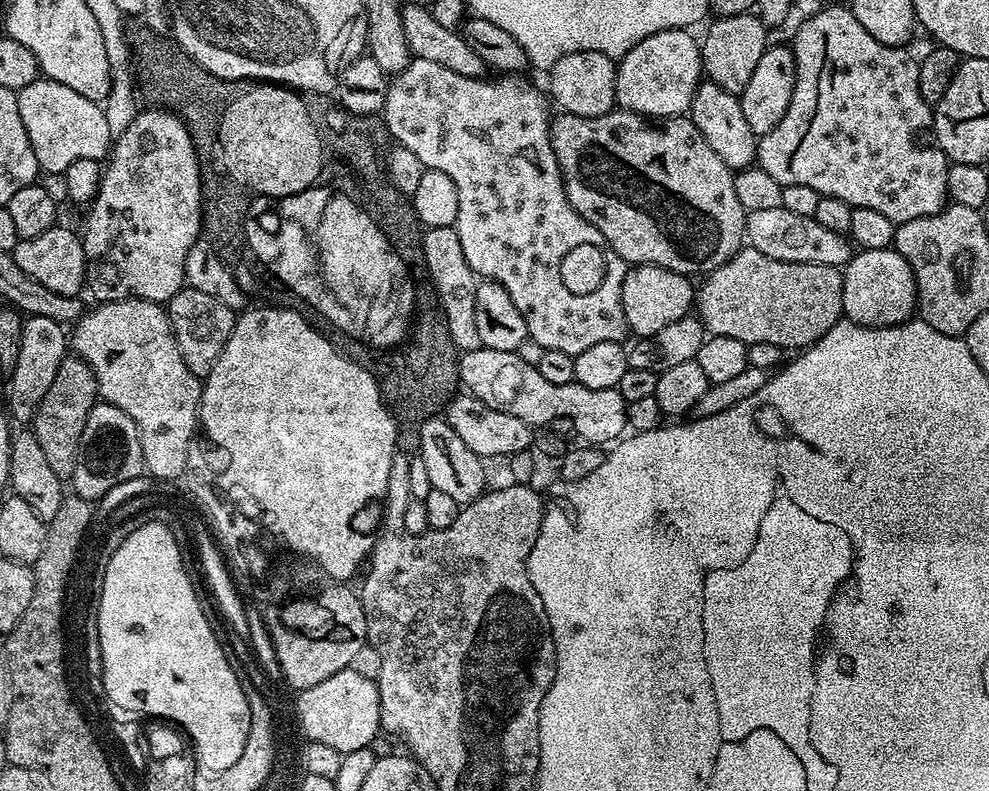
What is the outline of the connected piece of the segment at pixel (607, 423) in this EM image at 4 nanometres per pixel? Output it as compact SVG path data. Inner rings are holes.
M481 346L478 350L470 350L463 353L458 360L460 366L460 384L471 395L477 396L482 403L494 410L502 410L502 414L514 414L514 418L522 418L522 422L533 426L548 426L556 418L568 418L572 423L571 431L580 435L581 441L593 446L608 446L619 441L625 435L628 428L628 401L622 398L619 388L607 388L606 390L590 390L586 386L575 382L570 384L555 384L536 369L535 364L522 362L522 358L516 352L503 352L502 350L490 350Z

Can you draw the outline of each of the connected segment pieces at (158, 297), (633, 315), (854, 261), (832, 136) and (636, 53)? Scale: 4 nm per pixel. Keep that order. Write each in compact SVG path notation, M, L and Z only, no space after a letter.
M148 106L140 110L130 126L122 134L115 137L110 155L102 168L100 189L96 199L87 209L88 221L84 224L82 239L84 242L84 275L87 291L92 291L93 301L105 300L153 300L156 304L164 304L180 289L185 287L184 271L186 270L186 254L202 236L202 197L200 195L200 163L196 161L196 151L186 125L174 115L159 106Z
M653 264L629 267L622 282L622 310L626 314L628 331L633 337L643 338L658 334L670 322L689 315L694 308L694 284L681 272L666 270Z
M895 247L857 251L852 259L843 265L842 275L844 316L855 324L885 328L913 319L917 311L914 274L906 258L902 258L902 254L898 254Z
M825 6L820 9L818 14L801 19L799 23L800 29L797 30L796 37L790 41L794 62L796 63L796 81L790 98L790 106L786 110L782 122L778 122L778 126L774 126L774 130L770 130L770 134L759 137L756 146L756 159L759 168L766 170L766 174L770 174L770 178L774 178L774 182L778 182L782 186L788 184L810 186L821 196L838 198L849 204L852 209L878 210L879 213L890 218L890 222L895 224L905 224L914 218L926 218L930 214L938 214L949 203L946 174L950 161L934 139L933 109L919 93L919 63L917 57L912 57L907 52L909 50L907 47L895 48L878 42L878 38L874 38L874 34L870 34L870 30L866 30L866 26L862 26L862 22L858 22L858 18L854 18L852 9L848 6L844 6L844 8Z
M671 28L650 34L616 65L616 102L625 112L663 118L685 115L692 107L696 88L702 83L700 44L691 31Z

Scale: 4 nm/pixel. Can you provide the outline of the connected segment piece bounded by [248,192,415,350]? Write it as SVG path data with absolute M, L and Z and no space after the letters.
M310 192L297 200L288 200L276 214L249 220L248 232L256 252L272 263L288 284L312 300L315 313L324 315L337 331L376 350L389 350L403 337L410 294L415 290L412 278L408 276L408 266L399 255L389 253L383 237L358 206L352 207L352 201L346 202L344 198L325 192Z

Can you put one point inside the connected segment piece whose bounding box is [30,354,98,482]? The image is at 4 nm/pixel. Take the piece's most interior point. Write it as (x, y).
(58, 423)

